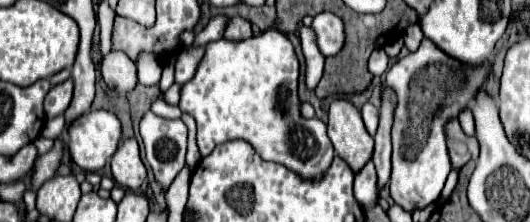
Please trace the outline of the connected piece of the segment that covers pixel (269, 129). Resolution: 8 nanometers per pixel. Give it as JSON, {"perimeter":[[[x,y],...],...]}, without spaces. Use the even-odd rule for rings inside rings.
{"perimeter":[[[268,29],[258,37],[250,37],[246,41],[228,41],[218,39],[206,45],[206,55],[188,83],[182,87],[180,109],[194,115],[198,123],[198,147],[202,157],[212,153],[212,149],[220,143],[232,139],[248,141],[266,161],[280,163],[300,175],[302,179],[318,179],[326,173],[334,159],[334,147],[326,135],[326,125],[320,119],[302,119],[300,117],[300,101],[298,101],[298,75],[300,65],[294,53],[292,43],[286,35],[276,29]]]}

